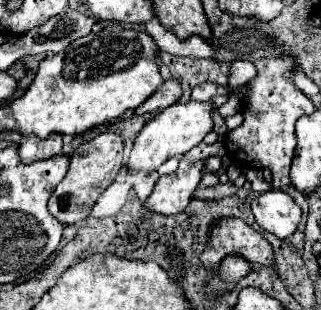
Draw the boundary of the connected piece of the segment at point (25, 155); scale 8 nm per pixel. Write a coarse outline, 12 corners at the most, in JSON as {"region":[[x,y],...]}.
{"region":[[53,132],[47,140],[23,136],[19,158],[25,164],[59,154],[63,134]]}

